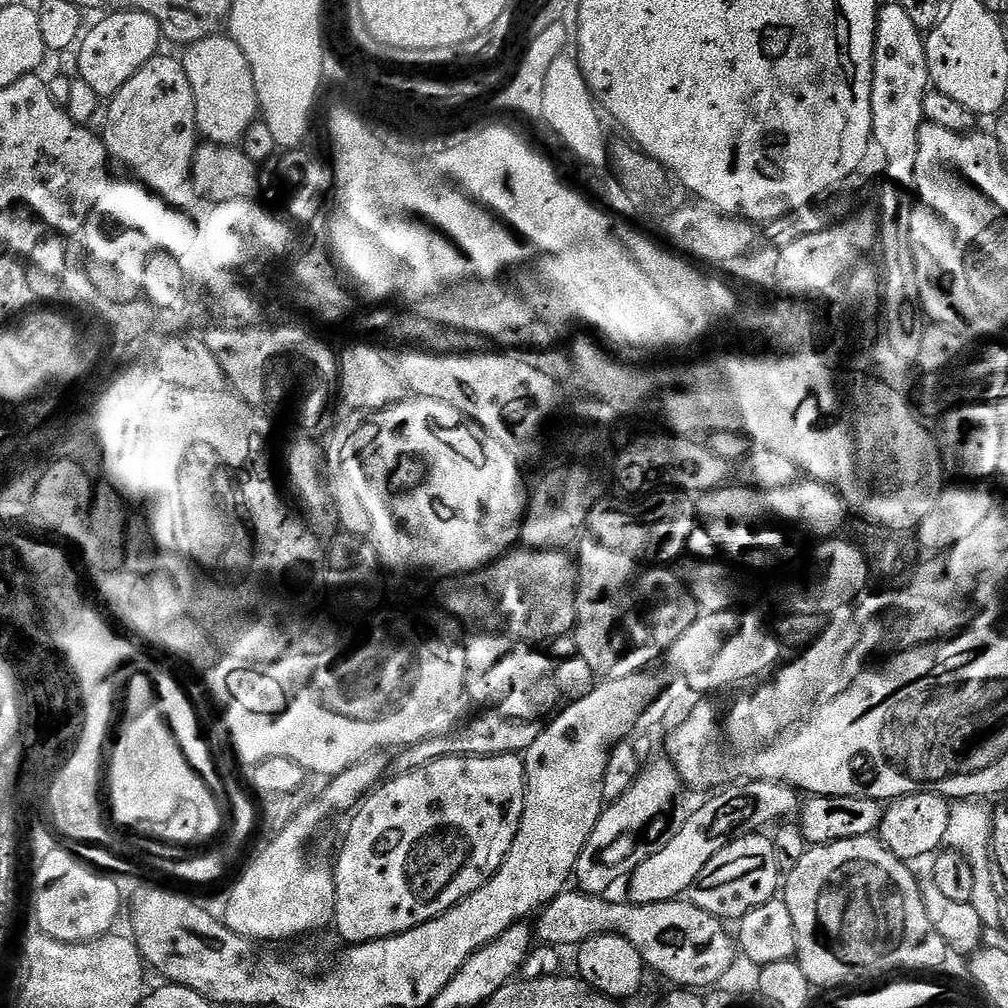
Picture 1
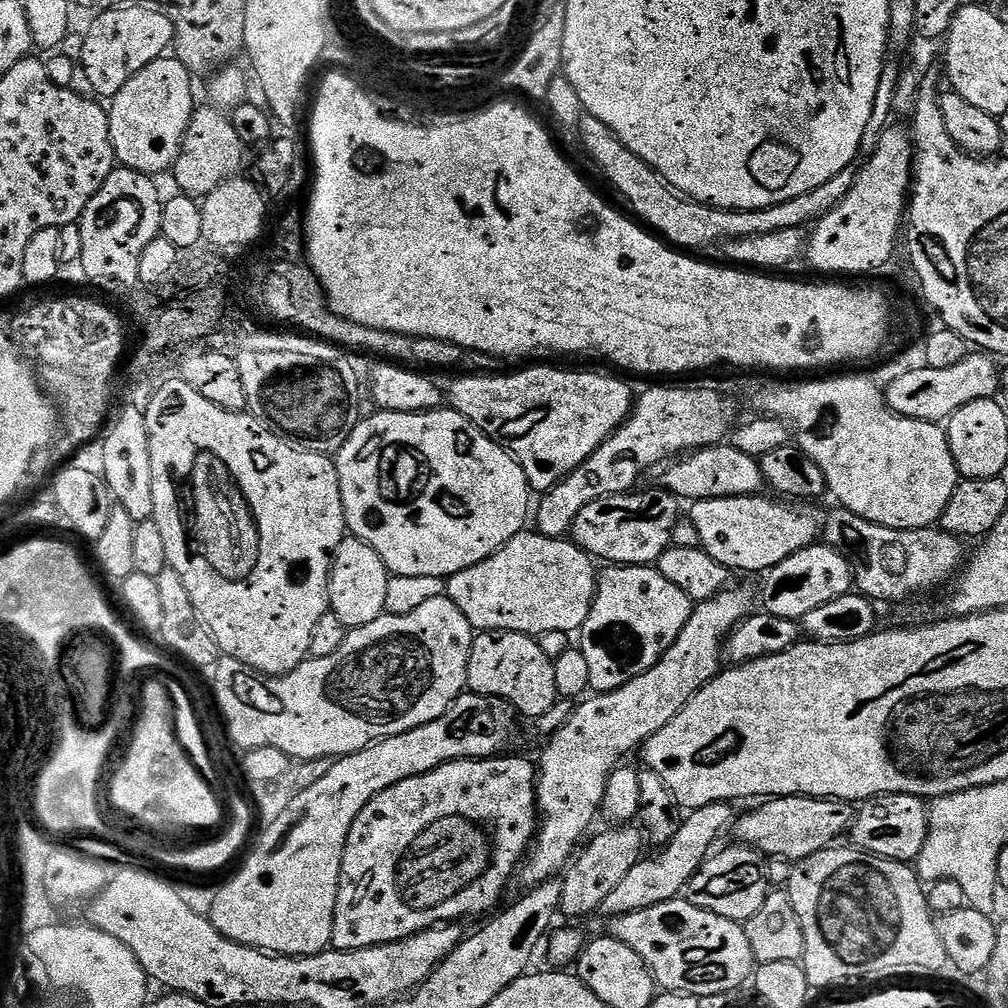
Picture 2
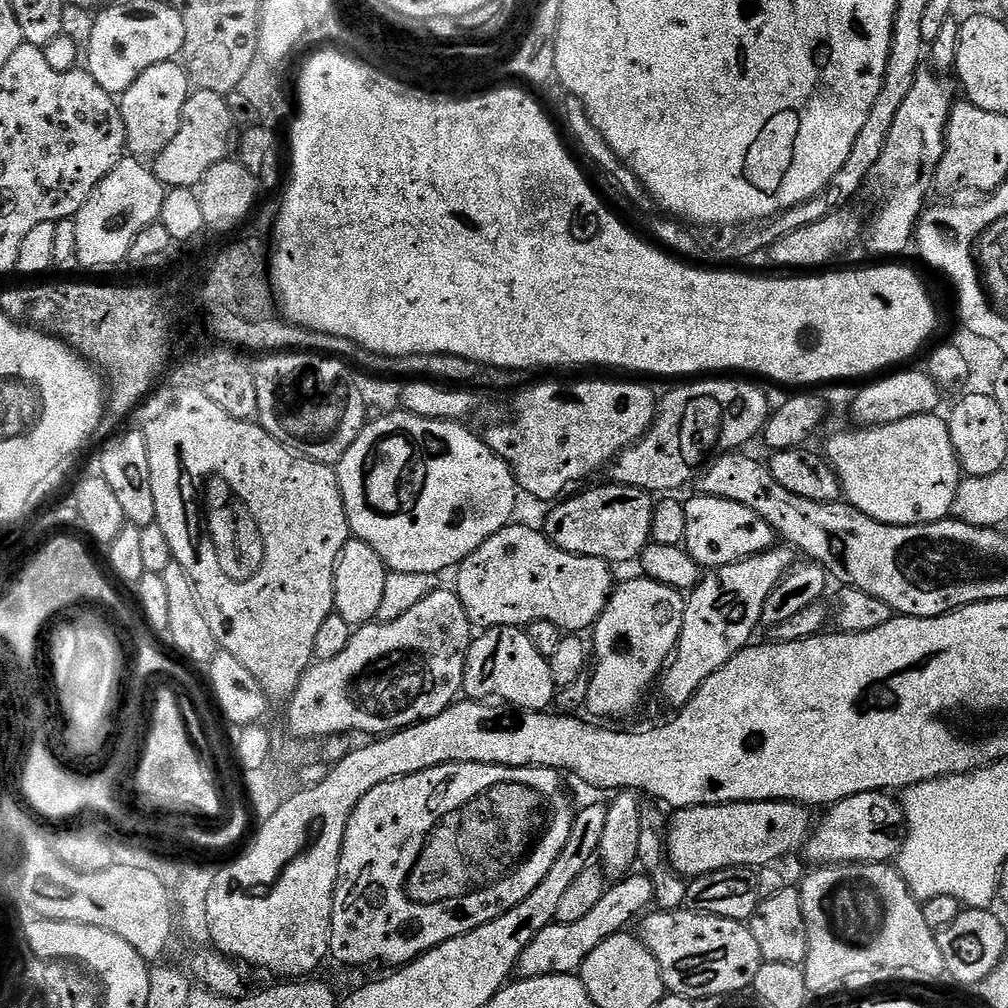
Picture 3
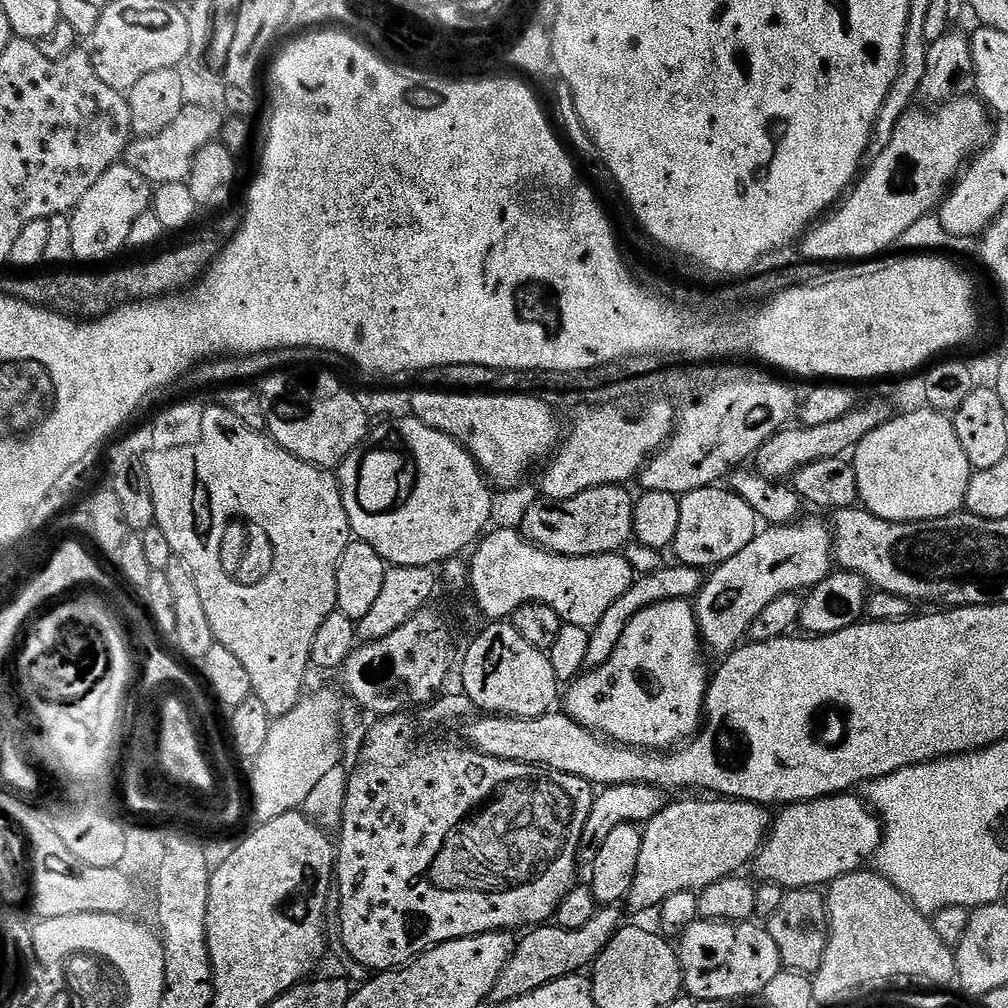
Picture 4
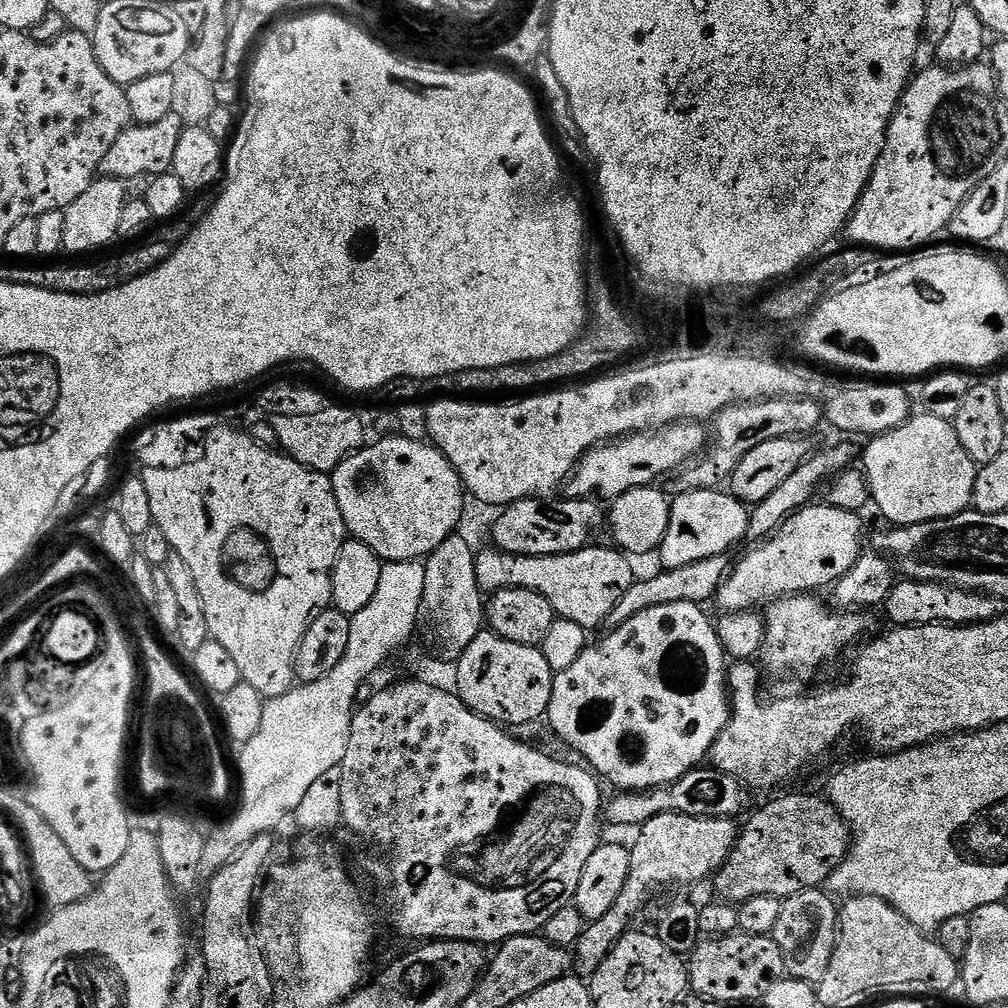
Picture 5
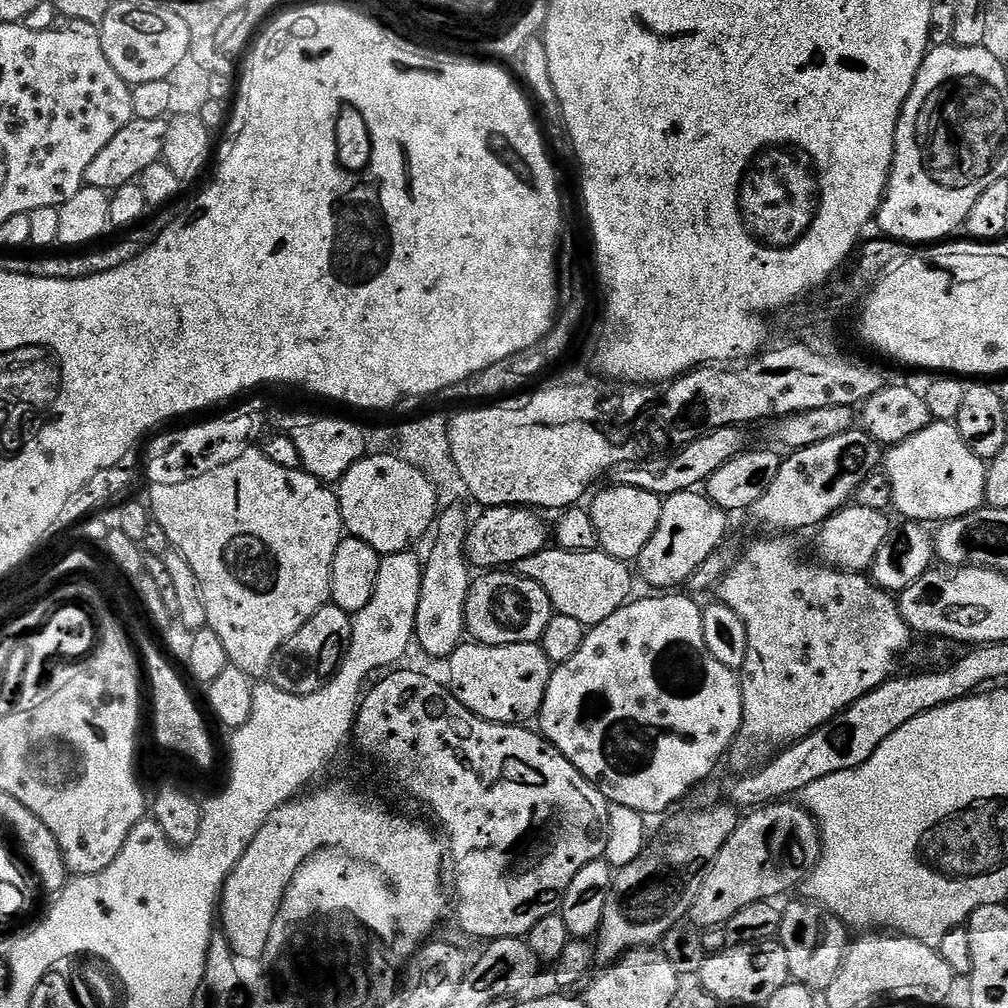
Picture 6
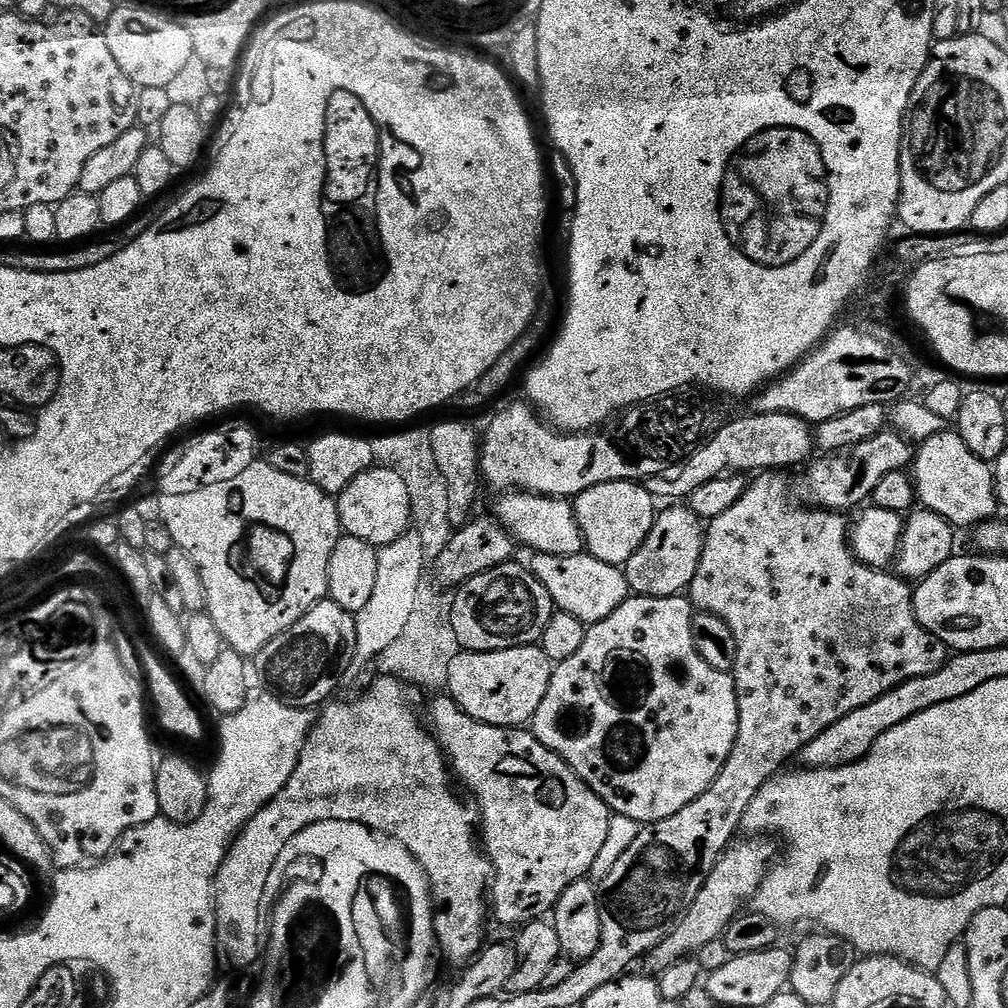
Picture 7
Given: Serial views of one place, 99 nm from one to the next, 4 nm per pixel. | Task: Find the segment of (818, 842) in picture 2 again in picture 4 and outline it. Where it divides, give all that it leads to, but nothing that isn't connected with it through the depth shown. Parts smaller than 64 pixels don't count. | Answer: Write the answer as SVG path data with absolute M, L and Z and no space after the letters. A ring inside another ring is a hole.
M704 798L708 800L673 799L654 818L643 825L642 850L638 853L638 870L628 891L626 907L632 912L644 912L647 908L659 909L661 902L670 894L683 892L699 893L706 886L727 876L735 876L753 863L756 853L764 844L770 827L770 812L767 807L751 804L749 800L731 798Z

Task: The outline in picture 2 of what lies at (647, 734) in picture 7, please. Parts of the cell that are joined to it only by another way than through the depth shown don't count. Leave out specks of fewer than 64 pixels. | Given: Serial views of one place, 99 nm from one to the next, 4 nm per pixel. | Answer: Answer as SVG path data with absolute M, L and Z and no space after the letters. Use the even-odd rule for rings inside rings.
M608 566L599 573L596 581L596 600L592 604L586 622L578 633L578 647L586 654L586 663L590 670L590 688L593 693L612 692L650 670L664 656L664 651L671 646L682 626L692 617L694 601L682 594L674 582L666 582L662 574L652 566Z

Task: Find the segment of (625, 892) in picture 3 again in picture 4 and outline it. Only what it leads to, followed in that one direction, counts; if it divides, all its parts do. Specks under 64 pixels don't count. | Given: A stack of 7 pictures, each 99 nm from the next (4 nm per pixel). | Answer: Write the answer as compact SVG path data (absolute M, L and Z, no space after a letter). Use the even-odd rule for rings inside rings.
M616 906L601 907L595 918L586 922L586 926L582 926L578 930L566 930L555 926L536 926L525 931L519 937L512 957L506 962L502 974L498 974L498 982L490 997L491 1003L503 1006L506 1002L530 994L558 978L575 976L581 970L587 969L599 956L601 950L611 942L612 935L622 927L620 910Z

